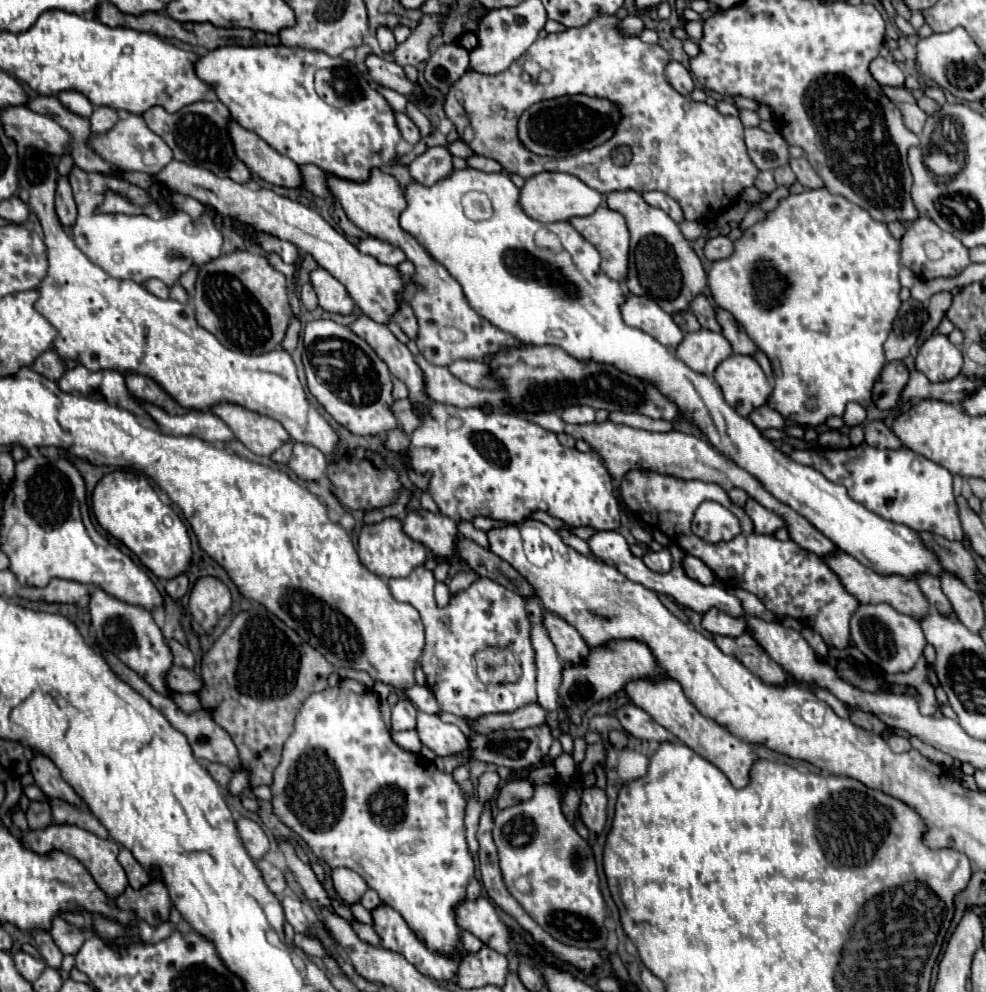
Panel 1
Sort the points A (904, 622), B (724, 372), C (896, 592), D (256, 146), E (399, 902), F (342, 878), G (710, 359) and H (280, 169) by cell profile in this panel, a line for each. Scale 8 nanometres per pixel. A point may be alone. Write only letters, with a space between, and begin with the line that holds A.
A
B
C
D H
E
F
G

